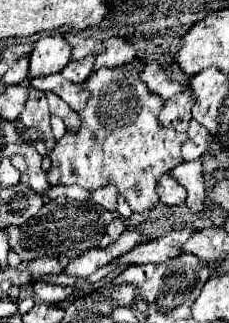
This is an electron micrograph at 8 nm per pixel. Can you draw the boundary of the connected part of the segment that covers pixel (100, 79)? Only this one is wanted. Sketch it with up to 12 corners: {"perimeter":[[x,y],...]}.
{"perimeter":[[142,60],[94,70],[52,186],[114,184],[134,212],[182,162]]}

